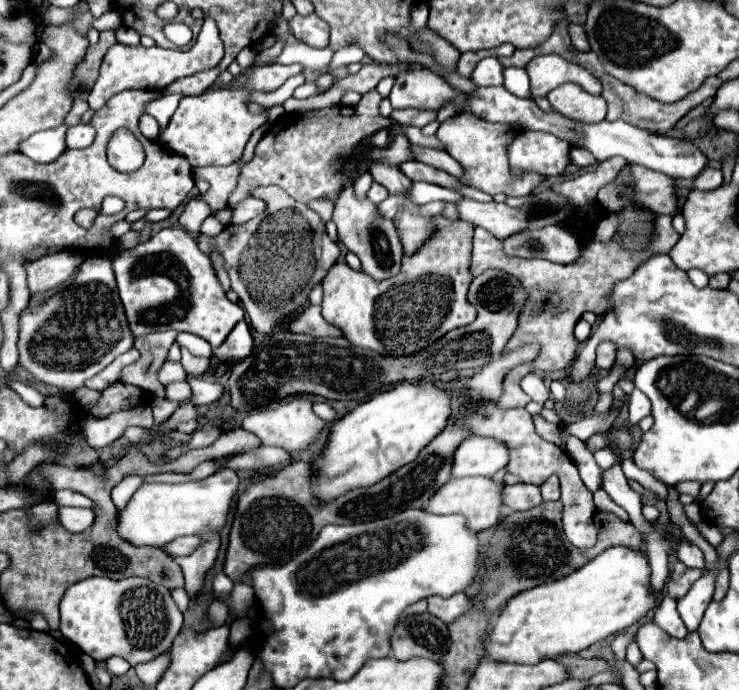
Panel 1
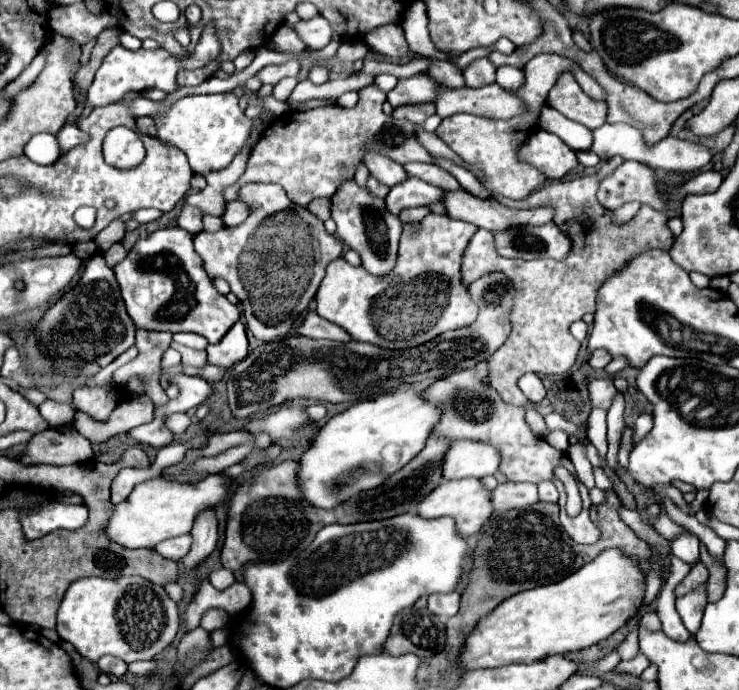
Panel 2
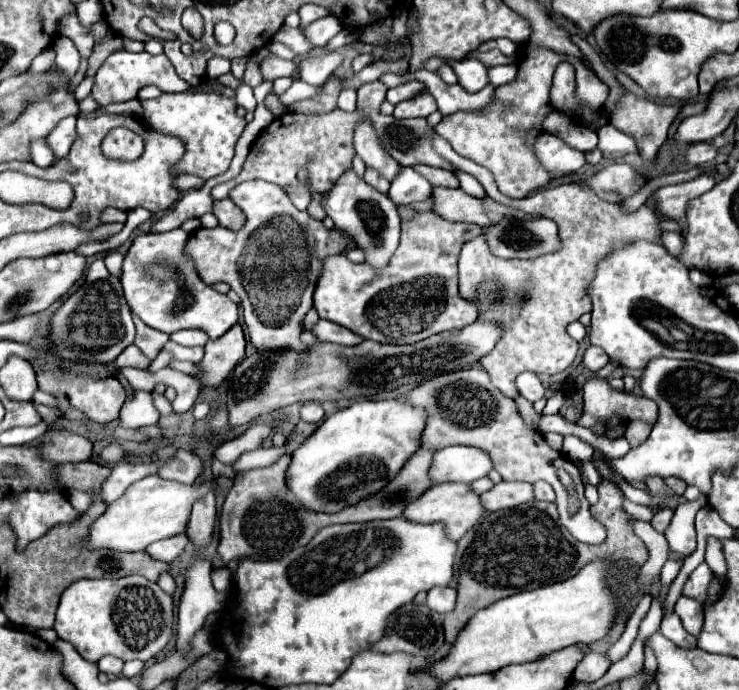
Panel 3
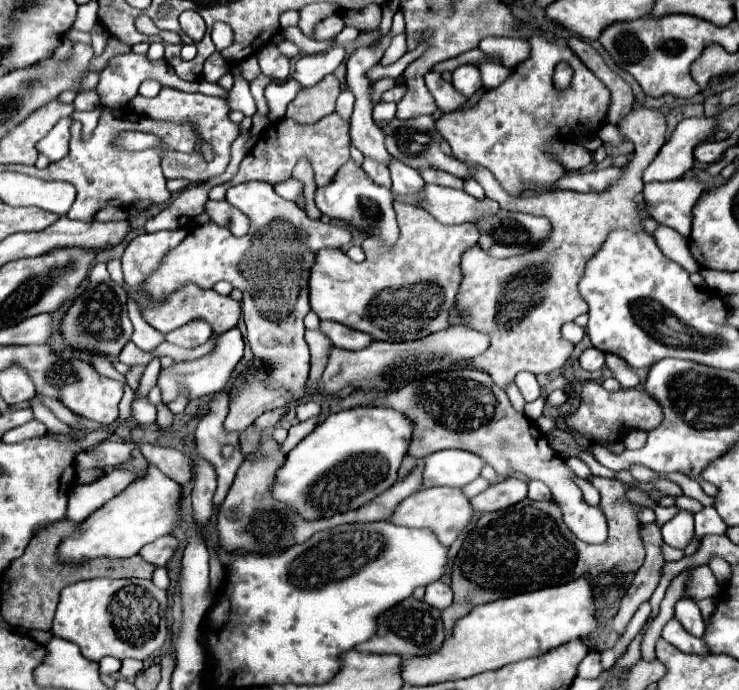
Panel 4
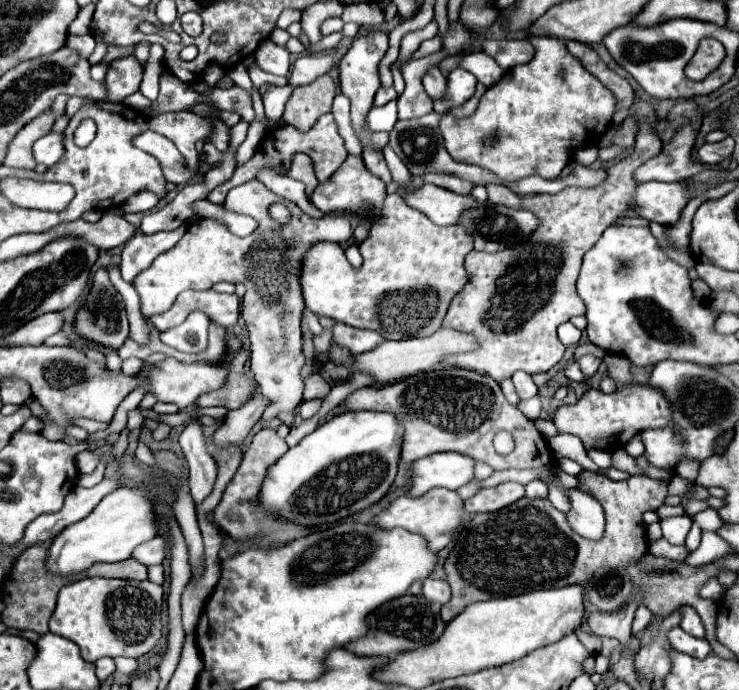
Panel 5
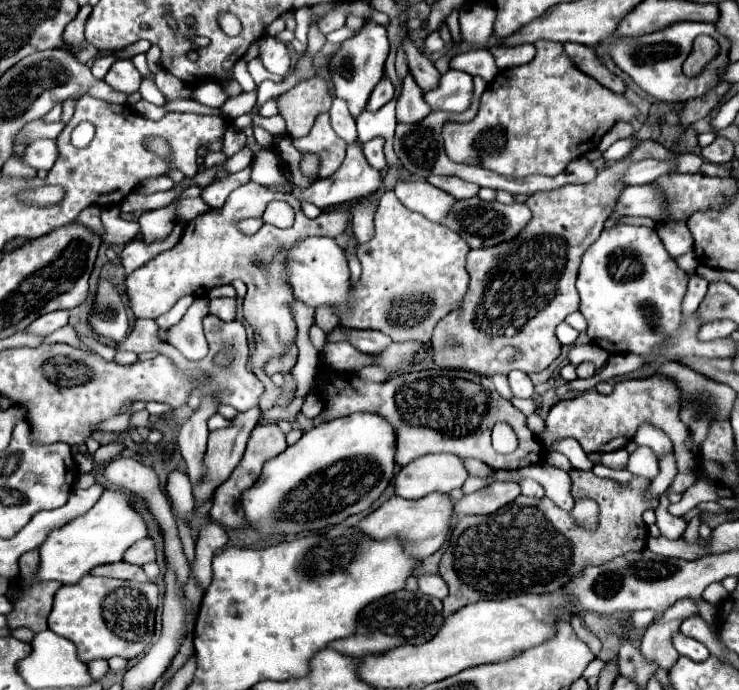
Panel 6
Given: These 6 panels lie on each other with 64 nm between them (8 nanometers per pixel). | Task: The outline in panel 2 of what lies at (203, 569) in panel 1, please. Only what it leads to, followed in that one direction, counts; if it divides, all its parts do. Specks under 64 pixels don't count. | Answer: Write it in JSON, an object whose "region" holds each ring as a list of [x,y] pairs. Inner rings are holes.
{"region":[[[200,514],[200,518],[196,520],[196,526],[192,528],[192,550],[180,560],[184,564],[184,568],[190,572],[194,568],[198,568],[198,564],[202,564],[216,548],[218,544],[218,522],[214,514]]]}

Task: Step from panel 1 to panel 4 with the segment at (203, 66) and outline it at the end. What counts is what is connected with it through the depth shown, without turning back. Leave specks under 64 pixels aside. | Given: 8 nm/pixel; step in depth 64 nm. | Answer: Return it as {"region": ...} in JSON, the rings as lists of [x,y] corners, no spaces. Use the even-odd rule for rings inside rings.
{"region":[[[134,52],[118,54],[118,56],[110,58],[108,66],[100,72],[100,82],[96,86],[96,94],[100,96],[102,106],[120,108],[120,106],[126,106],[138,94],[140,84],[146,82],[146,80],[158,80],[162,87],[176,88],[176,90],[182,90],[182,92],[202,92],[202,94],[220,96],[220,98],[228,96],[228,92],[218,83],[209,83],[204,79],[198,79],[194,82],[180,80],[174,70],[172,70],[172,66],[168,66],[165,58],[160,58],[160,60],[152,62],[152,60],[148,60],[146,54],[134,54]]]}

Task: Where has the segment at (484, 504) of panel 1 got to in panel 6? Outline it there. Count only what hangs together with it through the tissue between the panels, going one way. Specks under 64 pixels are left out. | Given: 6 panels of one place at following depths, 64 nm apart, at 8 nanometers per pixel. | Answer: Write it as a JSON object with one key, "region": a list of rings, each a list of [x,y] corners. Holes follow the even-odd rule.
{"region":[[[432,492],[420,500],[392,496],[378,510],[368,514],[358,526],[360,530],[364,530],[364,534],[372,534],[372,538],[388,538],[392,534],[400,534],[400,538],[408,538],[408,542],[414,544],[412,554],[416,554],[416,558],[428,558],[446,542],[448,532],[452,528],[452,514],[454,500],[450,498],[450,494]]]}

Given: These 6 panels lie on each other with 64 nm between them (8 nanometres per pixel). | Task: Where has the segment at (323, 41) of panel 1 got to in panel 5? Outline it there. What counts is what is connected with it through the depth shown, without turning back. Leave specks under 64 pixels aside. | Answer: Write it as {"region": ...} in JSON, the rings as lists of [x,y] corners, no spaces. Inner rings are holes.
{"region":[[[328,18],[328,20],[322,22],[320,32],[322,32],[322,36],[328,36],[328,34],[332,34],[332,32],[340,32],[342,26],[344,26],[344,22],[342,22],[340,18]]]}

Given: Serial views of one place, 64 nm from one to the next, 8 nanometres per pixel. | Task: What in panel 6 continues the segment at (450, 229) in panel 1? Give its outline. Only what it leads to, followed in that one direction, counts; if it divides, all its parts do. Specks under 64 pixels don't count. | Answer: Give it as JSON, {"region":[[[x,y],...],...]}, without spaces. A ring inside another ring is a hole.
{"region":[[[384,192],[374,216],[374,238],[366,244],[360,244],[358,258],[362,262],[362,274],[356,284],[350,280],[348,262],[344,250],[332,238],[304,238],[296,248],[288,252],[288,282],[294,290],[294,296],[310,308],[330,306],[336,310],[340,324],[348,328],[370,328],[380,330],[390,336],[394,342],[420,340],[428,342],[432,338],[434,326],[462,302],[462,296],[468,288],[466,272],[466,254],[470,252],[468,242],[454,230],[434,224],[418,212],[408,210],[396,198],[394,192]]]}

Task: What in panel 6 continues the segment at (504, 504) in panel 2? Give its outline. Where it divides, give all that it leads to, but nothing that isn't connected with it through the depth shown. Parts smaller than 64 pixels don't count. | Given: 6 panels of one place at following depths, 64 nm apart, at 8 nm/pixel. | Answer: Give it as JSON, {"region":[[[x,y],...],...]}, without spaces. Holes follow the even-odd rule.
{"region":[[[494,482],[488,488],[466,494],[462,500],[458,500],[454,506],[454,512],[458,516],[492,514],[504,504],[512,502],[516,496],[520,496],[520,486],[516,482]]]}

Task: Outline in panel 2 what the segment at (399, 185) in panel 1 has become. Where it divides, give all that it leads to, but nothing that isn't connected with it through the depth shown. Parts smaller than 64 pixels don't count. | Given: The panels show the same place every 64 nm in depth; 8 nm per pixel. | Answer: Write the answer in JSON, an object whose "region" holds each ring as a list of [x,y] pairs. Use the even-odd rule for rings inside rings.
{"region":[[[366,154],[366,156],[364,156],[364,164],[366,164],[366,168],[370,170],[370,174],[372,174],[378,182],[386,184],[388,188],[392,188],[392,186],[396,186],[396,184],[400,184],[400,182],[406,180],[404,168],[402,168],[400,164],[396,164],[396,162],[392,162],[390,158],[386,158],[386,156]]]}

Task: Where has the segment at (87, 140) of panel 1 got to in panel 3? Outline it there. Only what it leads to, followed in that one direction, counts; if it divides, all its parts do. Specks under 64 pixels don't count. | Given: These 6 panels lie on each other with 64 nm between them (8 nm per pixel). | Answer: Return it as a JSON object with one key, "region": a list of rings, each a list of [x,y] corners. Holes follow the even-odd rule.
{"region":[[[68,116],[56,126],[56,130],[52,130],[52,134],[48,136],[48,144],[54,150],[56,158],[64,158],[76,138],[78,138],[76,116]]]}

